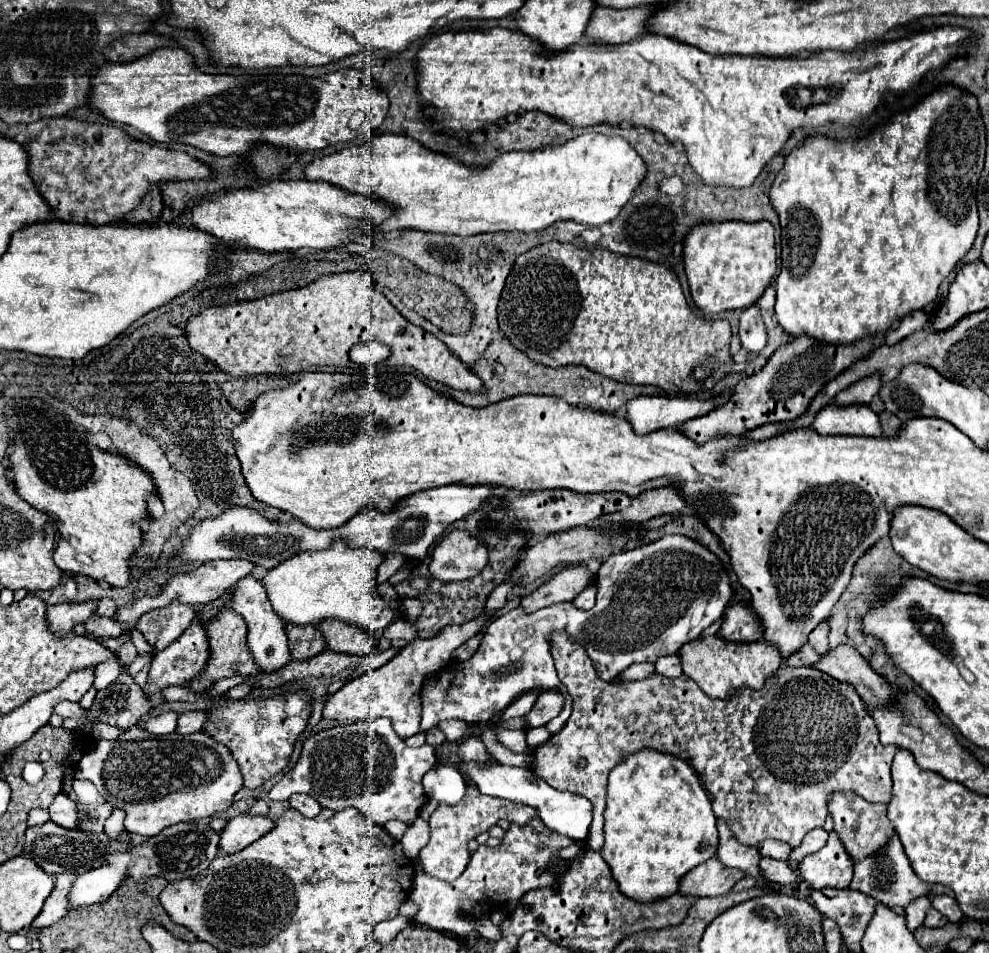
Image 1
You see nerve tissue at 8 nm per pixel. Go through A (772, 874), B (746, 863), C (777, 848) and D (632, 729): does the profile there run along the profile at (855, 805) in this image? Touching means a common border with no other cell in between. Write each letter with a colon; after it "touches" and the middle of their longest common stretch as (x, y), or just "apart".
A: apart
B: apart
C: apart
D: touches (854, 794)

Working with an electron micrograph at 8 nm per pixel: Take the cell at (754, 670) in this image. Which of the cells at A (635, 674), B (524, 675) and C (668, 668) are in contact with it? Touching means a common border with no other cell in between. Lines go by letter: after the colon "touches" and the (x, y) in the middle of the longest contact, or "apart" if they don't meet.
A: apart
B: touches (686, 643)
C: touches (681, 663)

